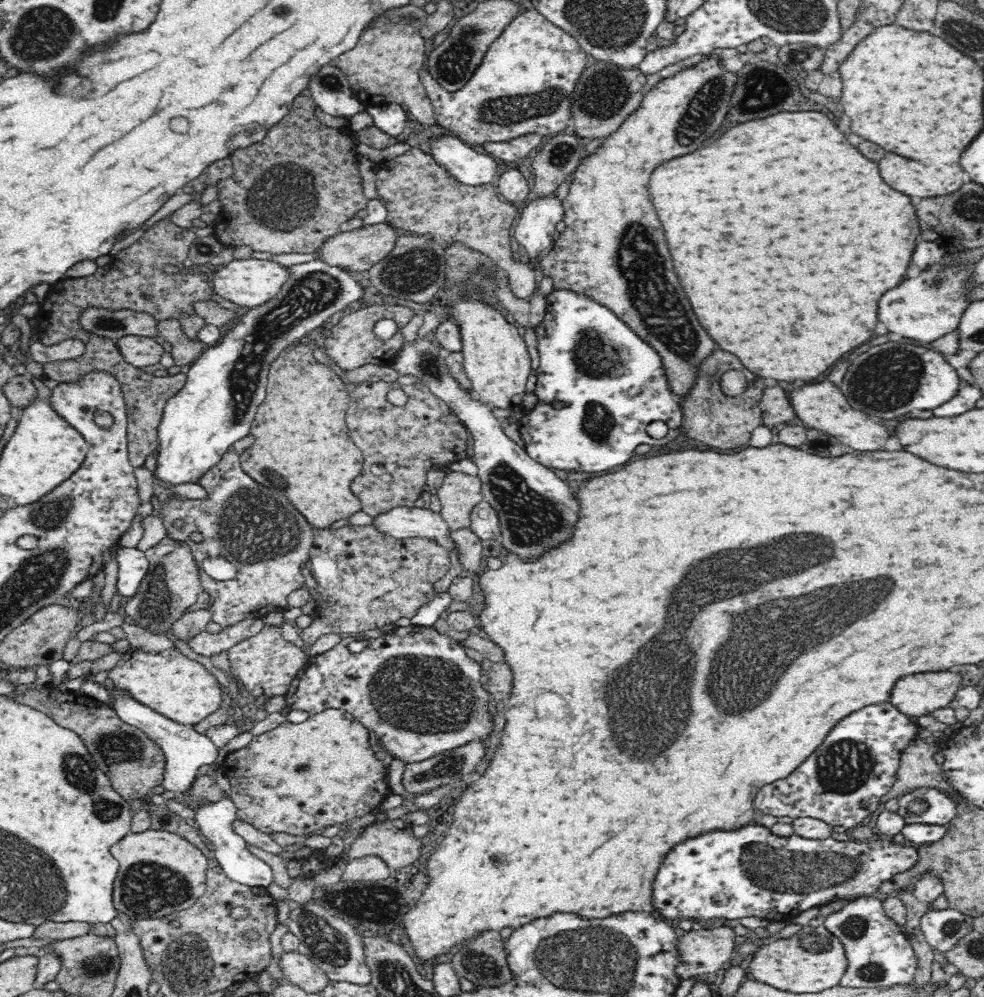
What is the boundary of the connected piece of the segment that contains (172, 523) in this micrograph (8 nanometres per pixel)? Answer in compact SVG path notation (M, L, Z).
M245 436L234 443L229 451L222 456L222 460L202 476L198 482L206 490L205 499L184 499L183 501L166 502L161 509L161 518L168 529L168 537L176 540L190 541L190 534L201 532L204 539L201 542L191 542L191 552L198 568L202 571L202 564L206 558L222 556L236 565L238 572L232 580L216 580L208 573L201 574L201 583L210 596L212 620L222 628L234 625L238 621L253 617L261 618L264 611L284 610L287 608L287 598L292 592L305 587L305 578L302 574L304 564L309 561L309 553L313 545L313 528L305 516L282 496L268 496L262 494L264 486L258 484L244 471L240 456L254 444L252 436Z

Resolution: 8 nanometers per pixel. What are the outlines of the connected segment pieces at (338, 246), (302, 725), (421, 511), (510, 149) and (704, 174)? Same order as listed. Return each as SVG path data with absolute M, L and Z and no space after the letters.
M388 222L363 225L353 231L342 231L326 240L326 243L322 244L322 248L317 251L318 259L322 259L334 267L363 273L370 270L374 264L378 264L382 258L386 258L394 250L396 240L398 240L396 227Z
M335 708L310 715L298 724L280 724L255 736L246 748L224 752L220 762L232 786L230 799L236 805L238 819L268 836L283 832L303 839L331 826L344 827L378 808L391 793L389 767L382 758L376 758L369 730L354 715Z
M393 508L386 514L378 514L374 527L401 539L427 538L446 551L459 554L459 546L452 539L452 532L444 517L428 508Z
M528 135L504 143L482 144L482 147L501 162L518 162L526 158L545 138L542 135Z
M766 107L757 111L757 118L746 124L740 124L712 142L708 148L692 152L690 156L682 156L674 160L674 164L666 164L660 172L654 172L654 180L650 180L650 196L654 198L654 208L666 228L666 236L670 242L670 250L674 256L674 264L682 276L682 284L688 292L688 298L698 314L700 322L706 326L710 336L720 344L722 350L736 354L744 366L756 372L762 378L774 378L784 382L794 380L810 380L818 378L826 372L842 354L850 352L854 346L864 344L878 322L878 300L880 296L898 286L908 268L912 254L916 250L916 238L920 236L920 220L916 216L916 208L912 200L890 188L880 176L878 164L866 158L858 148L854 148L846 134L822 112L782 112L782 109Z

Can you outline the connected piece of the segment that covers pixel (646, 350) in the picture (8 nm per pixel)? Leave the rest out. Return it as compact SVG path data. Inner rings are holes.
M553 291L546 299L546 317L538 327L533 328L540 353L540 365L533 378L536 380L533 393L538 398L538 404L530 412L524 412L518 422L525 451L549 469L604 472L626 464L634 456L634 448L640 444L662 446L674 440L682 426L682 406L669 389L662 362L658 360L654 348L634 336L634 332L610 314L608 308L590 304L590 299L576 295L576 292ZM616 362L626 364L618 366ZM556 402L562 406L556 408ZM658 420L668 424L670 432L661 439L654 439L646 433L646 426Z

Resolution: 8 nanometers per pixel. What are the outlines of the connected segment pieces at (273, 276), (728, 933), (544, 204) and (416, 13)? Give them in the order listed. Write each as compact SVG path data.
M234 259L214 274L214 291L226 301L252 310L279 296L292 278L291 268L274 260Z
M714 925L713 929L690 929L680 933L678 937L677 952L679 956L674 972L682 981L718 973L726 962L734 960L732 953L736 945L734 943L736 935L732 927Z
M555 193L546 198L534 200L527 206L521 206L521 214L516 220L516 227L514 227L514 238L526 250L529 260L540 260L542 252L551 250L554 245L556 224L561 220L563 220L563 206Z
M408 4L406 8L398 8L398 12L388 12L384 18L374 20L370 28L362 34L362 40L358 46L338 64L342 73L354 90L358 99L368 105L380 103L396 103L403 105L409 117L417 119L422 125L435 127L437 122L434 116L432 99L420 80L419 72L426 65L426 38L421 35L421 28L424 26L428 13L424 7Z

